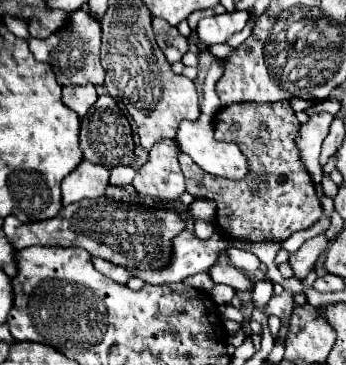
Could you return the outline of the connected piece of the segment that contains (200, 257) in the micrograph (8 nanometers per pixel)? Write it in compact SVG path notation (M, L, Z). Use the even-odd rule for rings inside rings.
M181 231L177 237L173 237L171 243L173 253L167 267L159 271L133 271L133 277L151 285L181 283L189 275L209 271L217 255L223 253L229 245L223 241L223 237L219 237L219 233L215 233L209 241L201 241L191 231Z

